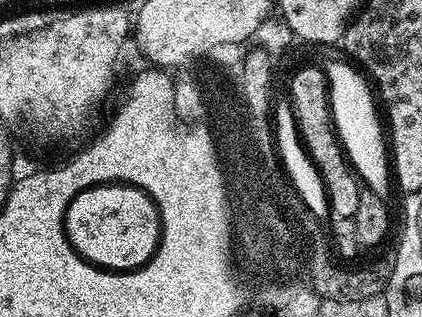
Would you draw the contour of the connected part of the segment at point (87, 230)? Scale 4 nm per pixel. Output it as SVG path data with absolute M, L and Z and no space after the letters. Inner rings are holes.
M129 184L86 187L69 202L63 226L70 246L82 258L112 272L129 272L149 262L161 235L161 218L152 197Z

